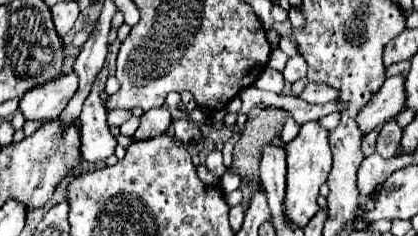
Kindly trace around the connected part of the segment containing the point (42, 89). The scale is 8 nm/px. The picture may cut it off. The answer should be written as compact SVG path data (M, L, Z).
M73 72L57 76L49 84L31 88L19 104L19 110L27 120L55 120L65 110L65 104L77 92L79 80Z

